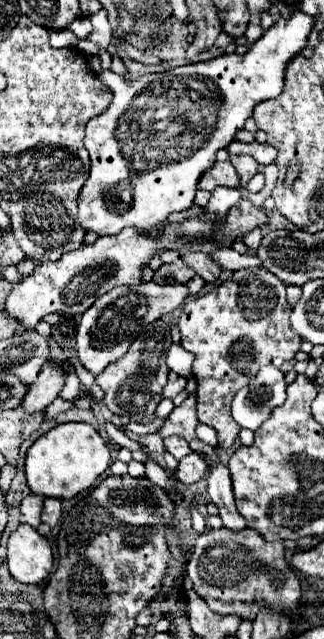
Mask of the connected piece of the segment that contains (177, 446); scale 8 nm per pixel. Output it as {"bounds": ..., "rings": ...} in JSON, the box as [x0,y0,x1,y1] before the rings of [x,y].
{"bounds":[164,435,190,461],"rings":[[[174,435],[174,437],[166,437],[166,439],[164,439],[164,449],[166,449],[168,453],[172,453],[178,461],[190,453],[188,441],[182,439],[182,437],[178,437],[178,435]]]}

